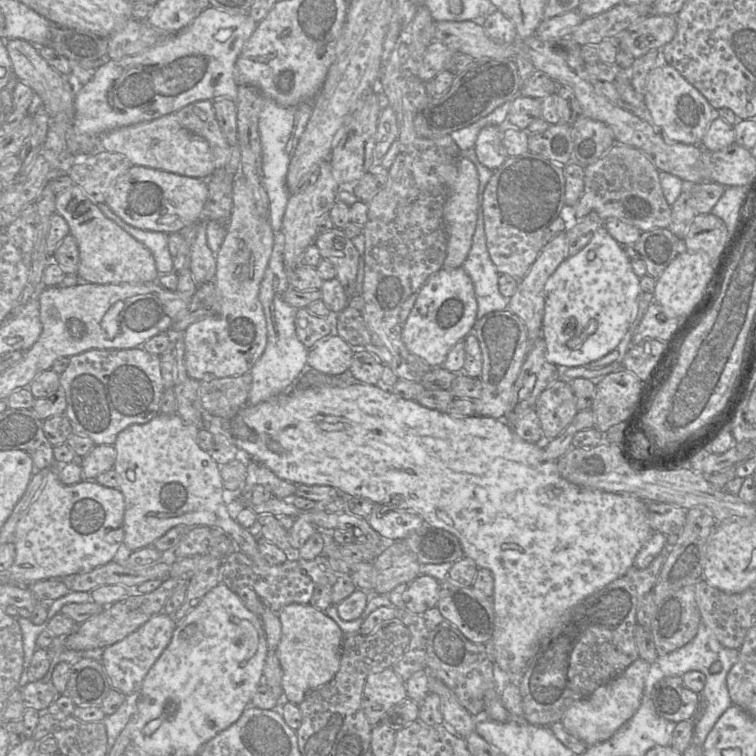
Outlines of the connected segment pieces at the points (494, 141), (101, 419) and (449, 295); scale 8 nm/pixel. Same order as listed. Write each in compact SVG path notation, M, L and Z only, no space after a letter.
M485 126L480 130L474 146L479 162L493 171L508 158L502 145L502 135L500 126Z
M143 347L132 349L90 349L71 356L68 367L62 374L60 374L60 387L64 390L67 400L64 414L71 423L73 433L89 437L93 440L95 445L113 445L116 441L117 435L128 426L132 424L144 424L153 419L159 413L160 400L165 390L161 376L160 356L148 353Z
M441 268L421 286L419 295L402 324L402 341L410 353L422 358L432 368L438 367L443 364L453 345L471 332L476 314L473 284L463 268Z

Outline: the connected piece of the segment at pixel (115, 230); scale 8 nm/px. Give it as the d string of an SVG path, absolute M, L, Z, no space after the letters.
M72 185L56 195L56 212L68 223L70 234L79 247L77 276L83 282L96 284L143 284L157 282L159 273L150 250L107 218L77 186Z

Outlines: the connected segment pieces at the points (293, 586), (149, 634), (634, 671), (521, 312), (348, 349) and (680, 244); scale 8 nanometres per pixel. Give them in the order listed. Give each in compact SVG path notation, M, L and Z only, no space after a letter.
M236 551L227 556L220 567L220 583L236 592L239 587L251 587L266 608L275 613L288 604L308 604L312 597L315 583L322 578L328 578L333 585L339 574L331 567L328 559L320 555L313 560L287 560L280 565L259 566L243 552Z
M162 611L124 639L104 648L101 663L112 688L125 695L139 693L146 674L170 643L175 627L172 615Z
M639 657L619 676L599 686L587 698L574 703L560 720L564 728L587 746L608 740L638 710L649 667L650 664Z
M560 232L551 241L545 243L527 274L518 281L515 293L508 301L508 309L517 315L525 324L530 342L542 337L542 320L545 307L545 284L557 267L569 257L565 232Z
M324 336L308 349L307 365L327 375L338 375L350 367L352 347L339 336Z
M655 228L642 232L639 239L630 245L622 245L629 259L641 259L645 262L647 275L657 279L665 268L685 249L684 241L675 236L668 228Z

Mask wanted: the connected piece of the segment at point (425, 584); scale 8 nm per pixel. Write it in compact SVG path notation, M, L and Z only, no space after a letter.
M419 575L408 583L403 594L404 608L414 614L423 614L437 606L440 582L430 575Z

